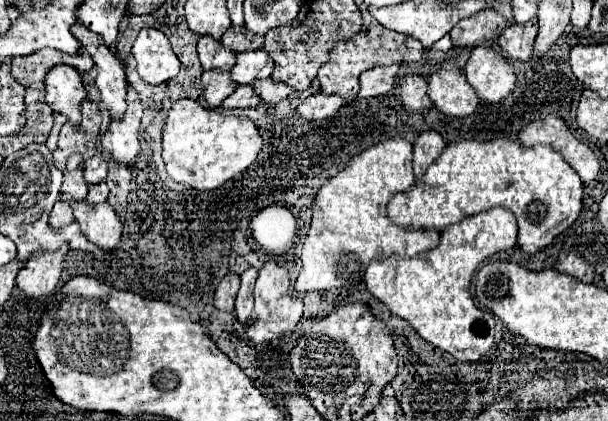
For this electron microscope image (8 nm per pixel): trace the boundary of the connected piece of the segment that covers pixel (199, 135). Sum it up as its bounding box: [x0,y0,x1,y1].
[162,98,262,190]

